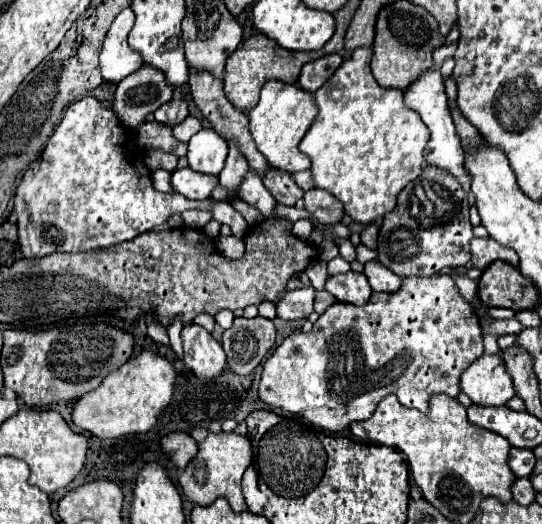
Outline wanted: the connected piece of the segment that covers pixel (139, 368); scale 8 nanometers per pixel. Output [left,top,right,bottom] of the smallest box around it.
[72,350,176,440]

